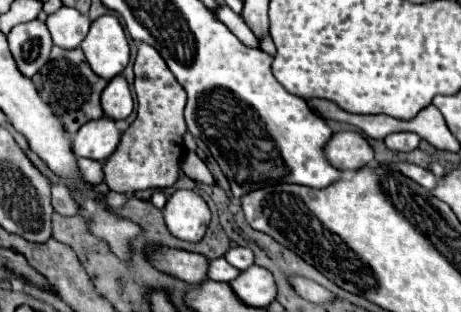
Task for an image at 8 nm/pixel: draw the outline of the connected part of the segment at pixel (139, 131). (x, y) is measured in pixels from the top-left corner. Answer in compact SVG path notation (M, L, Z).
M146 42L138 44L138 56L134 62L134 90L136 90L136 100L138 105L138 116L136 120L128 126L126 132L122 132L120 144L116 148L116 152L102 162L102 172L104 172L104 182L108 184L108 188L112 192L120 192L120 194L132 194L136 190L146 190L146 188L166 188L166 186L174 186L174 182L178 180L178 166L180 166L180 158L184 154L184 132L186 132L186 124L184 124L184 106L186 106L186 92L184 88L178 84L178 80L174 78L174 74L170 72L170 68L166 66L164 58Z

